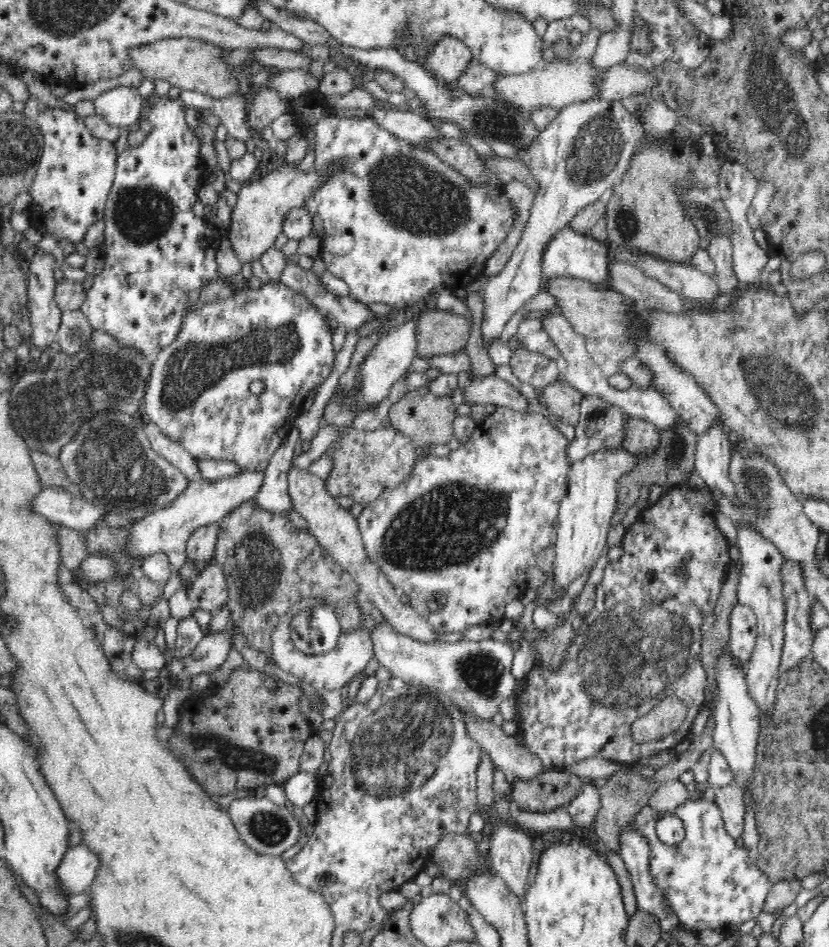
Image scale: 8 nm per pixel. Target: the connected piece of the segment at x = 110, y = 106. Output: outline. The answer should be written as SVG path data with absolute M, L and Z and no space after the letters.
M118 86L101 93L93 101L97 115L110 126L124 129L136 127L145 99L136 87Z

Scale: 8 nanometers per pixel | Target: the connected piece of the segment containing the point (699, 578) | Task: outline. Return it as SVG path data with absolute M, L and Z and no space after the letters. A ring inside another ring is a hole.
M688 483L677 486L676 489L667 490L655 504L647 508L646 511L640 512L636 521L631 524L626 534L624 534L621 544L624 554L616 562L610 561L606 565L602 582L598 583L595 588L594 608L584 616L580 632L576 636L576 640L572 638L572 642L566 648L566 654L560 660L559 666L552 667L542 664L540 668L532 669L532 672L528 674L526 684L524 684L524 692L522 692L520 702L518 702L518 720L522 724L522 730L526 732L524 741L525 744L528 744L527 748L543 763L544 767L562 766L563 768L569 768L580 760L591 757L604 758L614 763L635 763L643 758L648 759L652 754L656 754L659 751L675 748L684 738L687 738L694 718L705 708L704 700L706 700L706 696L704 694L706 694L707 674L703 664L700 662L703 633L712 618L714 605L724 584L727 570L732 565L728 541L720 533L718 526L714 522L716 512L717 508L714 508L714 497L712 497L711 490L707 487L697 489ZM668 695L677 696L687 706L687 715L682 726L659 741L648 741L644 744L636 743L632 738L632 723L637 718L650 712L650 708L654 708Z

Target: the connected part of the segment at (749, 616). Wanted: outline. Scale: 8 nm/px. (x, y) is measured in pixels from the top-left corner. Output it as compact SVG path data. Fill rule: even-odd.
M738 603L732 609L729 618L728 649L734 661L746 670L755 642L757 641L757 618L755 612L748 605Z

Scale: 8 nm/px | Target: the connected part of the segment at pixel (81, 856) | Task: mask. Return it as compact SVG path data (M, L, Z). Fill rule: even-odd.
M80 843L69 848L57 866L57 878L61 880L62 890L72 896L88 891L99 866L98 855L86 844Z

